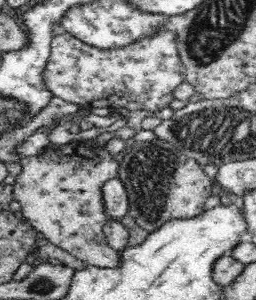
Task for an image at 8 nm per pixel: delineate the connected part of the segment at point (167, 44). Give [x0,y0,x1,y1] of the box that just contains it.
[41,25,184,111]

